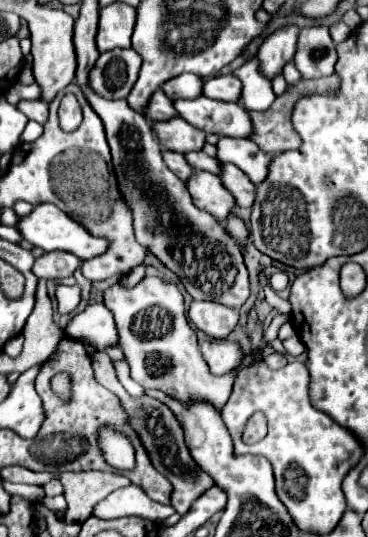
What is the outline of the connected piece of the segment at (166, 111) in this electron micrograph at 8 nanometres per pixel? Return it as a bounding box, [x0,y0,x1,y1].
[144,90,176,122]

